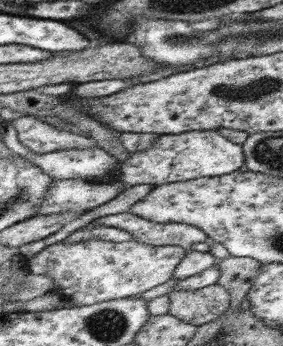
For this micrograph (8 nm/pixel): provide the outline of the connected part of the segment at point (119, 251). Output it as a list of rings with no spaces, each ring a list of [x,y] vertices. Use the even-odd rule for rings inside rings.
[[[91,239],[67,245],[57,242],[35,254],[29,260],[28,270],[37,275],[51,276],[56,290],[79,306],[92,306],[94,303],[139,295],[169,281],[187,253],[179,245],[152,246],[135,240],[115,243]]]

